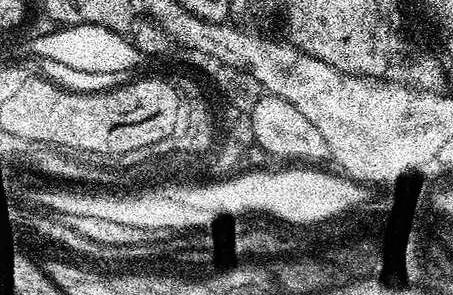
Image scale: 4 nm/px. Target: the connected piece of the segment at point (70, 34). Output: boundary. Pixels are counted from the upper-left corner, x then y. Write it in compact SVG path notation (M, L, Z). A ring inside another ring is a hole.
M93 23L64 25L56 30L60 31L48 31L33 41L32 51L37 60L59 61L61 65L70 65L70 69L82 69L82 73L132 73L142 58L142 52L135 42L118 31Z

